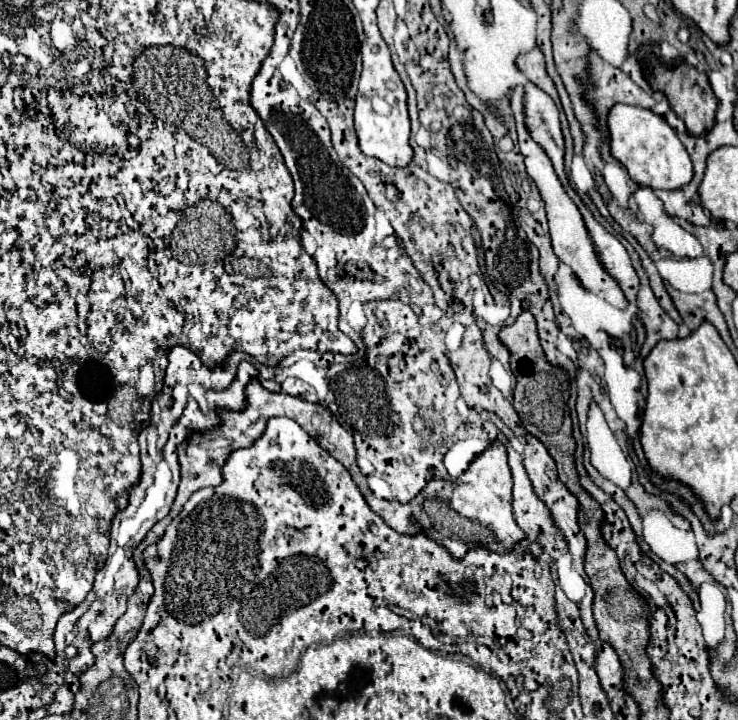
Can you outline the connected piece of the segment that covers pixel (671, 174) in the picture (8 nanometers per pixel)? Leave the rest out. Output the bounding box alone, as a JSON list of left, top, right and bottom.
[606,105,692,189]

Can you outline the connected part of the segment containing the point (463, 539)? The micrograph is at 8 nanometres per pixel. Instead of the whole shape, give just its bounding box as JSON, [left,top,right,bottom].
[352,441,524,559]

